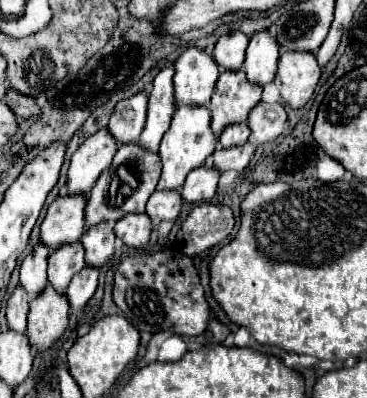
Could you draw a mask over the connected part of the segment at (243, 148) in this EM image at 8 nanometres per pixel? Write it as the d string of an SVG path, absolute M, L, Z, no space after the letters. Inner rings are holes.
M250 143L240 145L240 147L230 147L230 149L220 149L214 153L214 167L216 171L238 171L242 173L246 165L250 163L250 157L254 153L254 147Z

